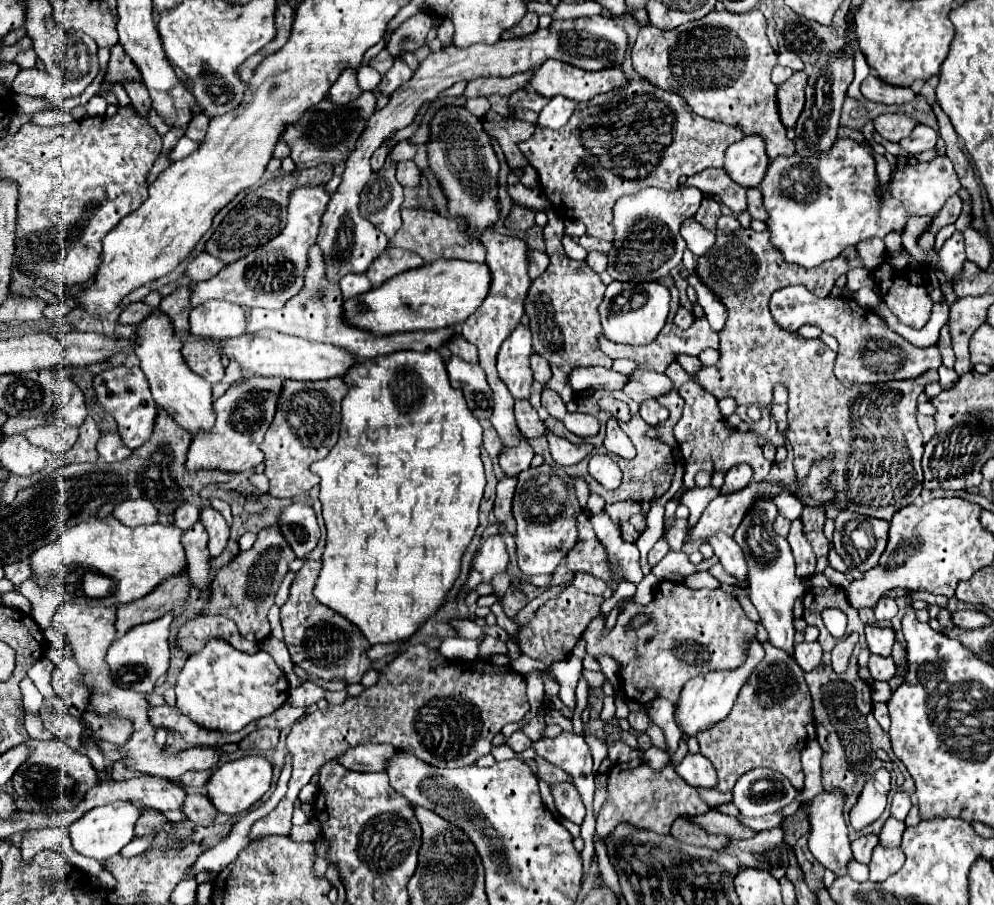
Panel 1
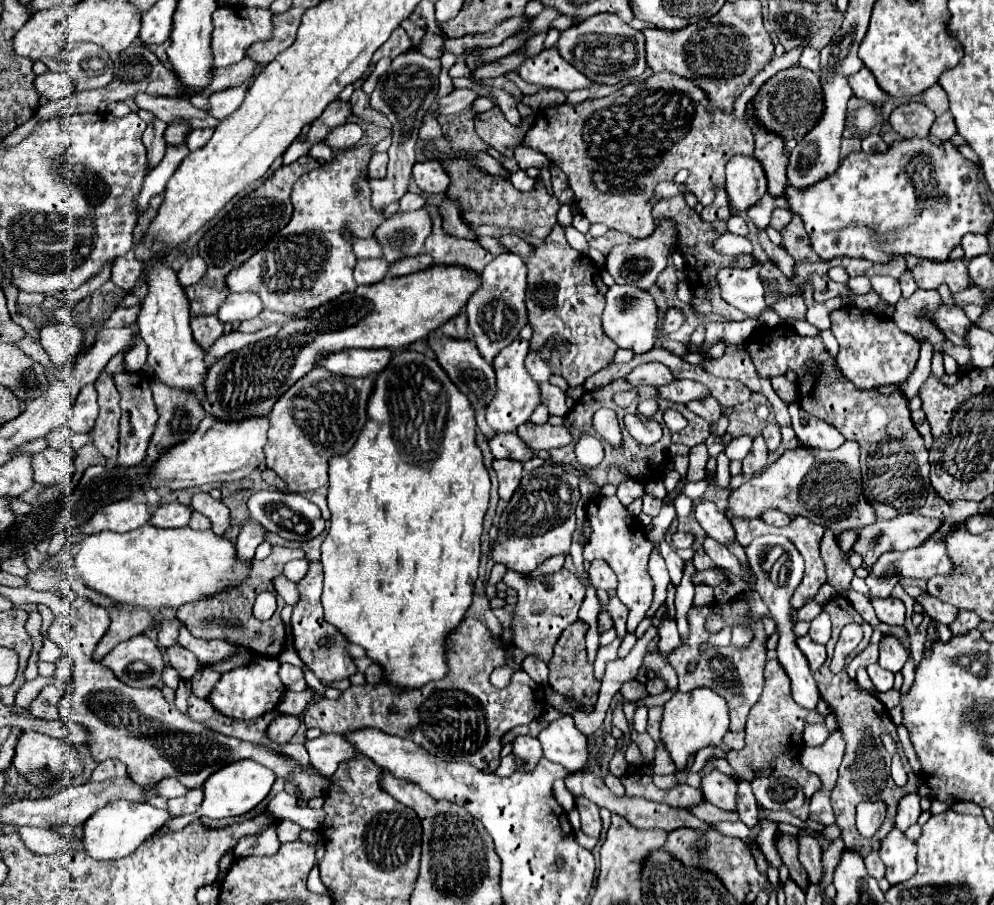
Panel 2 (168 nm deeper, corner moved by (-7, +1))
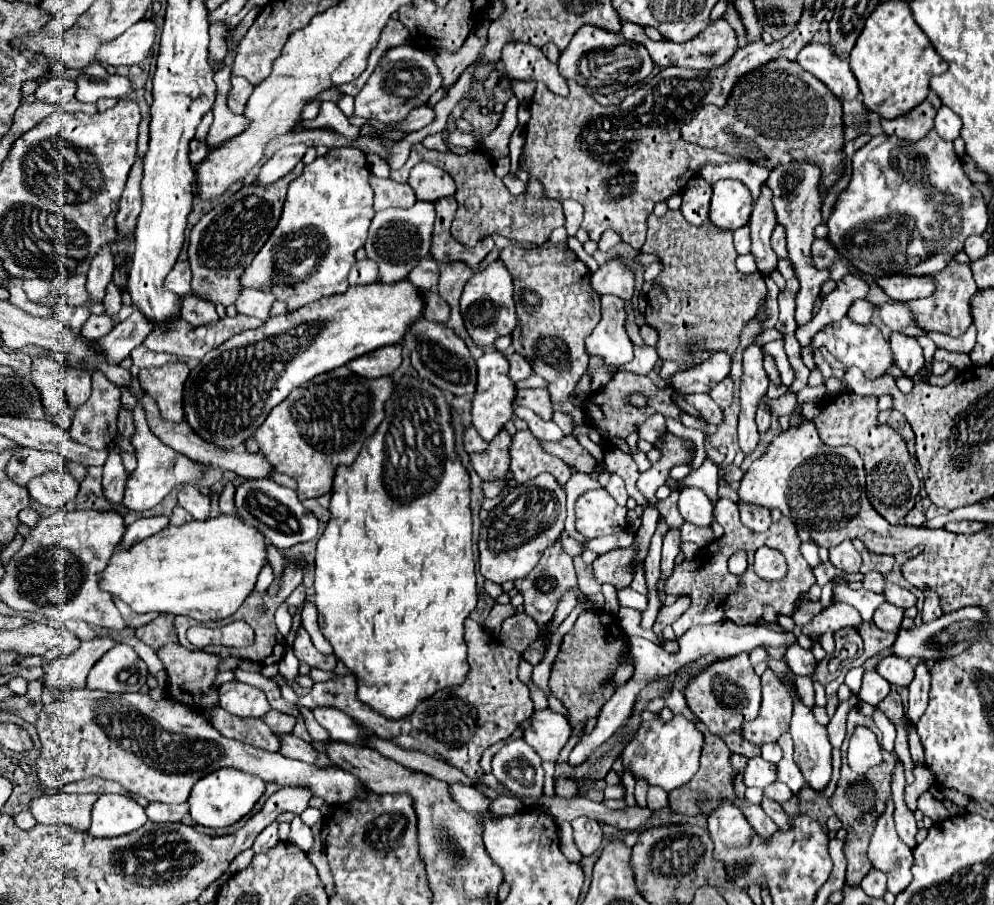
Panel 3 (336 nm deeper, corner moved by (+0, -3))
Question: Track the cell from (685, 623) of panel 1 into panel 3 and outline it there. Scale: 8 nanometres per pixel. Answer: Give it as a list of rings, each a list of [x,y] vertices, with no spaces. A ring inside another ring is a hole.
[[[743,652],[709,664],[685,686],[685,700],[689,704],[689,710],[695,712],[695,716],[709,728],[709,732],[721,736],[731,752],[739,752],[749,758],[761,754],[757,746],[751,746],[741,738],[741,722],[753,720],[759,712],[761,702],[761,684],[749,662],[749,654]]]

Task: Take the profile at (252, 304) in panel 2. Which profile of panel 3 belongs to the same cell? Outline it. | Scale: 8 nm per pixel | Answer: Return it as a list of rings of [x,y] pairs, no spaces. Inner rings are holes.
[[[243,288],[235,306],[237,306],[239,314],[267,320],[267,314],[269,314],[269,308],[273,302],[275,302],[275,296],[269,292],[265,294],[265,292],[259,292],[255,288]]]

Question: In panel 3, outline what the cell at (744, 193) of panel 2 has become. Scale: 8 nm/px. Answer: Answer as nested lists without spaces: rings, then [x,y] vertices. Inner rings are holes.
[[[719,180],[713,184],[709,218],[719,228],[735,230],[749,222],[753,198],[749,188],[739,180]]]

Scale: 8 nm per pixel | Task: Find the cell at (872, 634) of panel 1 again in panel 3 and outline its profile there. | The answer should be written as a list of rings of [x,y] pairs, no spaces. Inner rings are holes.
[[[887,656],[877,664],[877,672],[893,686],[909,686],[913,680],[913,666],[897,656]]]

